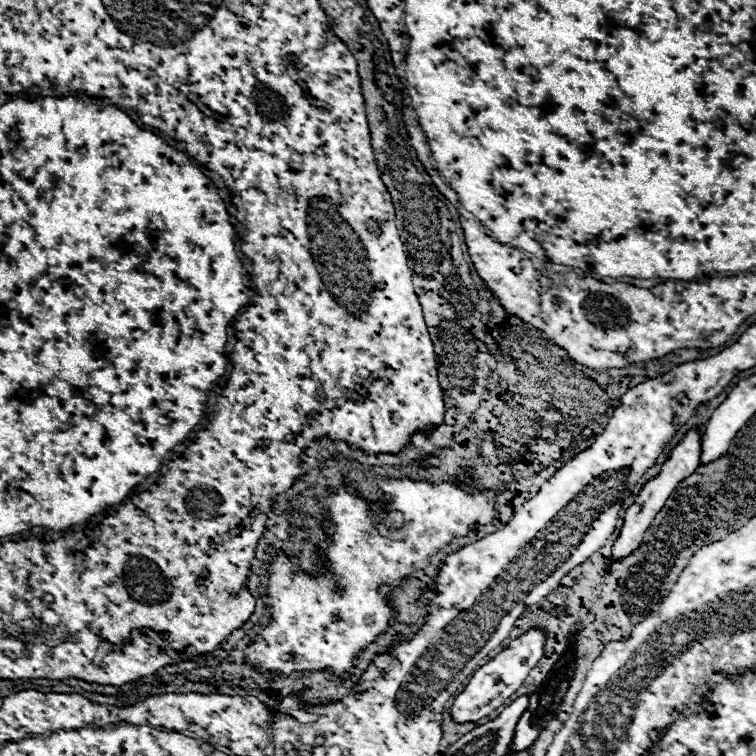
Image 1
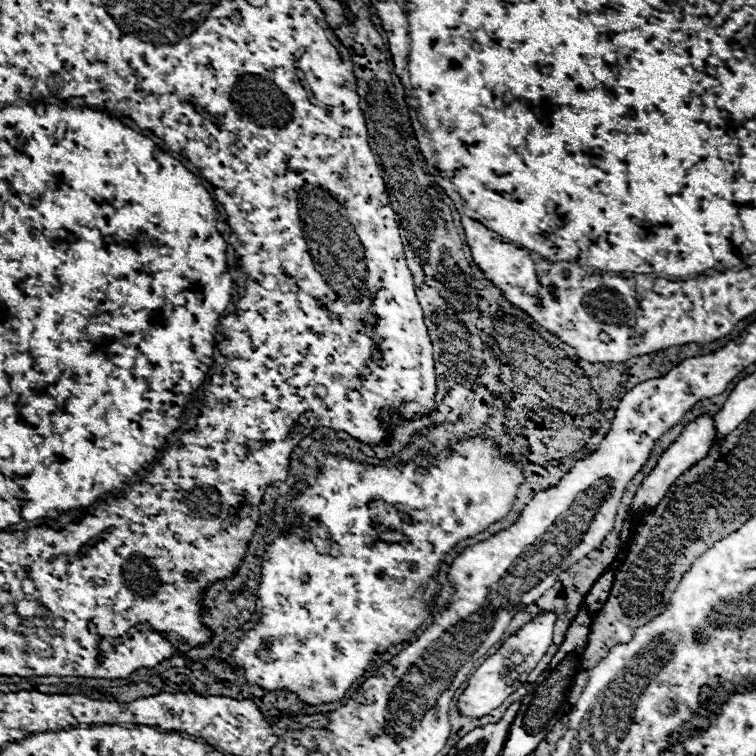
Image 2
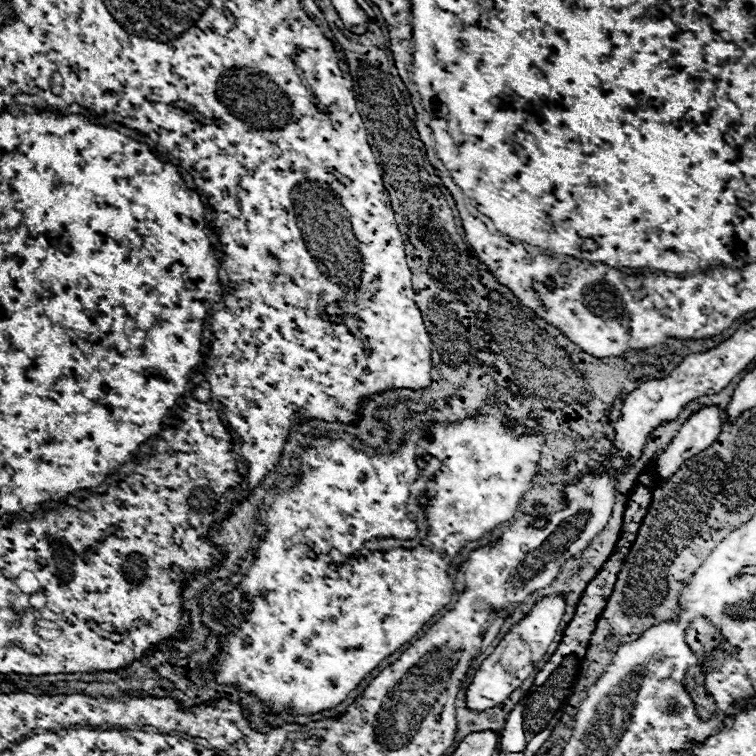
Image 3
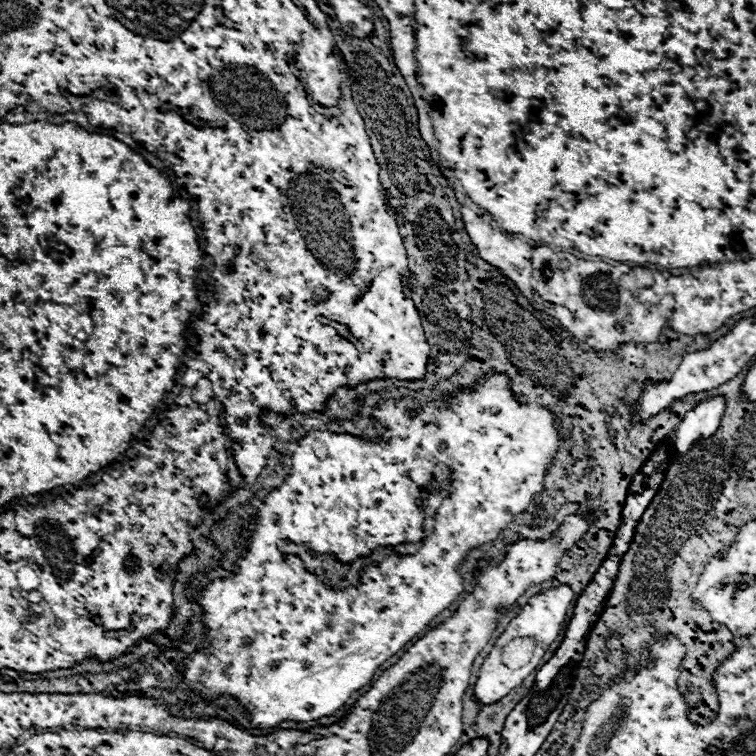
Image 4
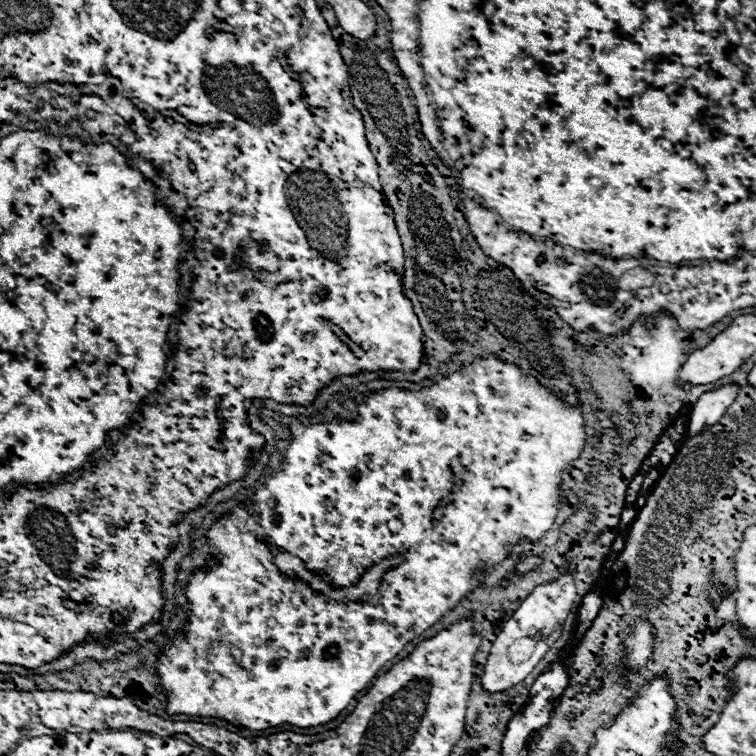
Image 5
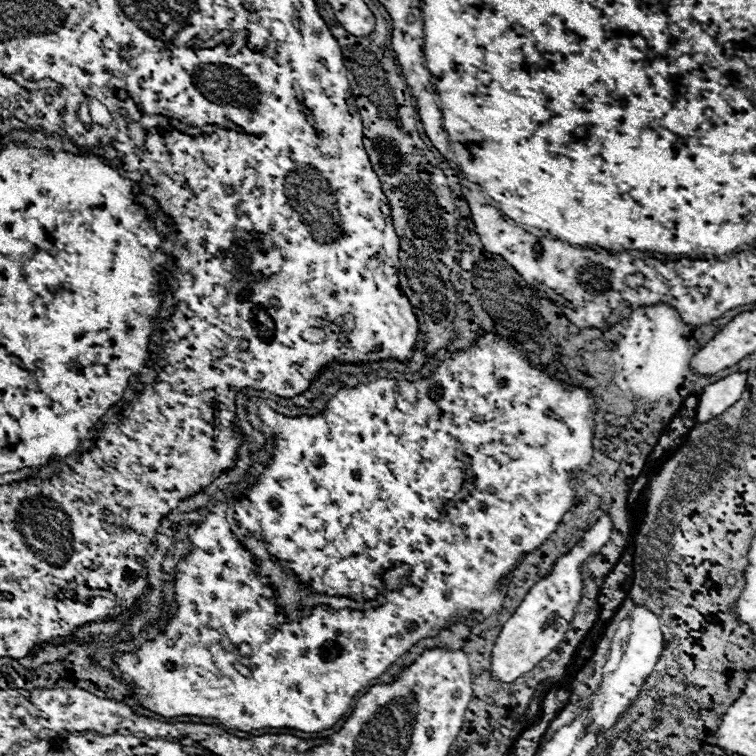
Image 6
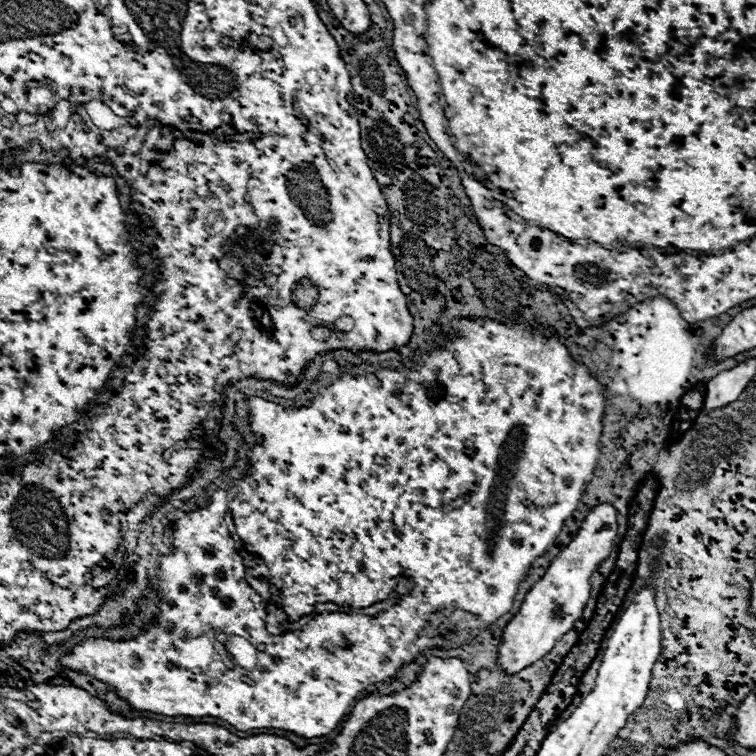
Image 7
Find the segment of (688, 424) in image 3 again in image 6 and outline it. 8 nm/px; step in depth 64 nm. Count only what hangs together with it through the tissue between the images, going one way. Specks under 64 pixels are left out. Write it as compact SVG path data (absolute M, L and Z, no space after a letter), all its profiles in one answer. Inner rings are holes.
M732 372L712 384L708 384L698 402L698 422L710 420L730 408L740 394L744 392L748 382L748 372Z

